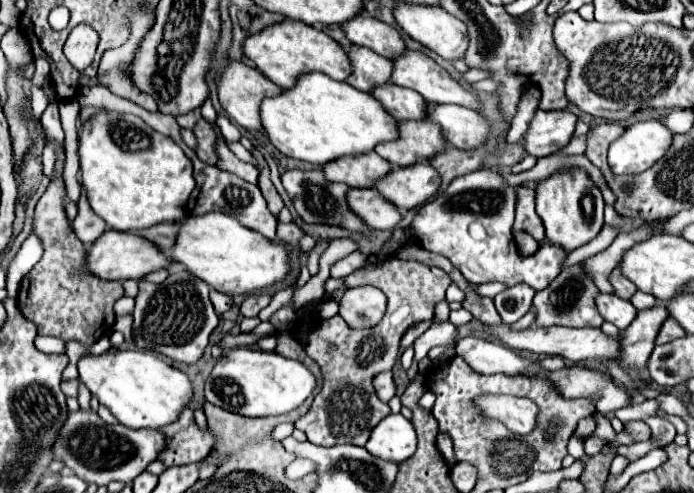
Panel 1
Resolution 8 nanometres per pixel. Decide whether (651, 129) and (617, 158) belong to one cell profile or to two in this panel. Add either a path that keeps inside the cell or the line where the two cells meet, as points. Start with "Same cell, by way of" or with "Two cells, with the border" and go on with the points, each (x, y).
Same cell, by way of (631, 141)

